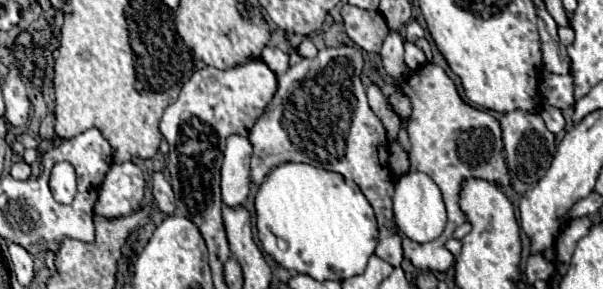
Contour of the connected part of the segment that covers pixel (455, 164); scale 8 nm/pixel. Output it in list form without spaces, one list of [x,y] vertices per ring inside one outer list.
[[[426,63],[406,79],[404,95],[412,103],[412,113],[406,119],[406,131],[412,143],[412,151],[409,152],[410,171],[426,173],[440,187],[446,203],[448,223],[444,233],[428,243],[416,243],[404,237],[402,251],[404,257],[410,259],[418,269],[444,273],[454,263],[454,255],[444,247],[444,243],[452,237],[452,231],[466,221],[462,209],[458,207],[462,181],[466,177],[478,177],[496,185],[510,185],[508,167],[502,157],[500,125],[488,111],[478,111],[466,105],[460,99],[454,81],[434,63]]]

